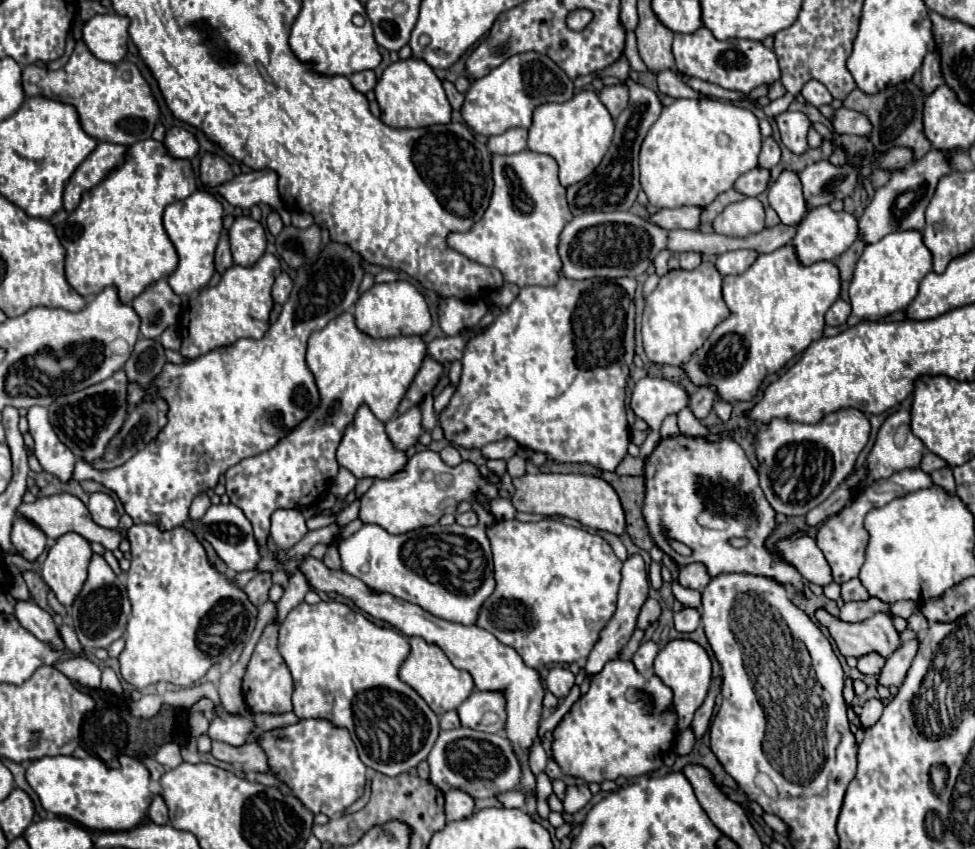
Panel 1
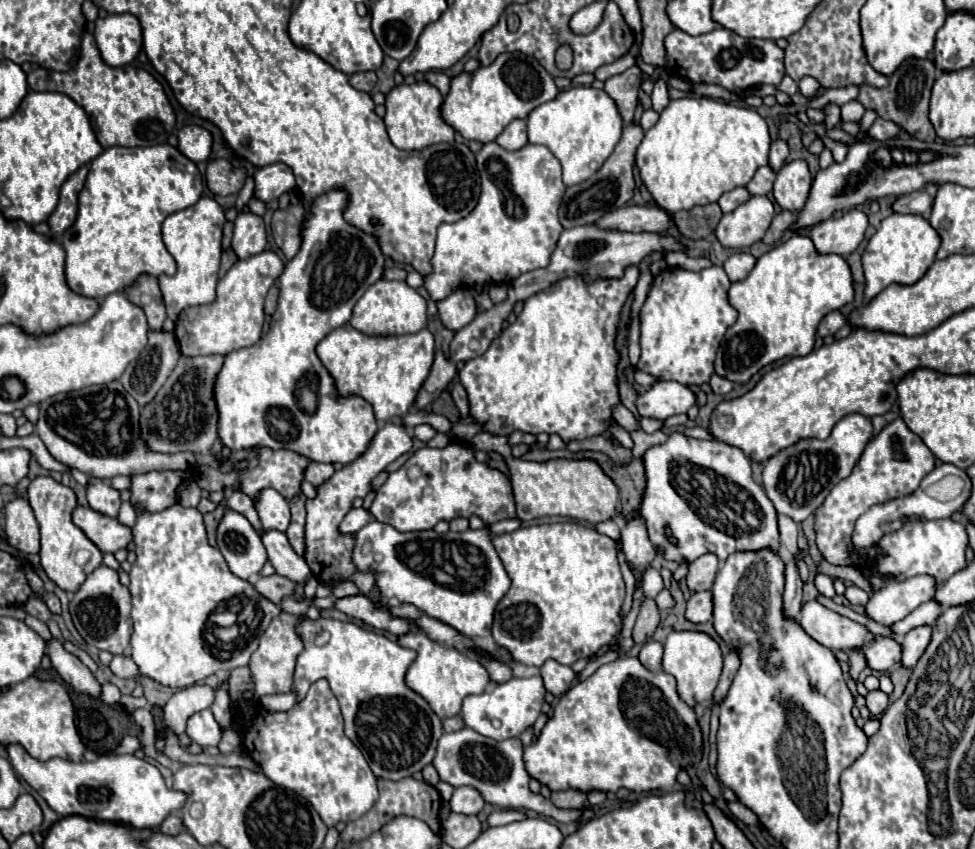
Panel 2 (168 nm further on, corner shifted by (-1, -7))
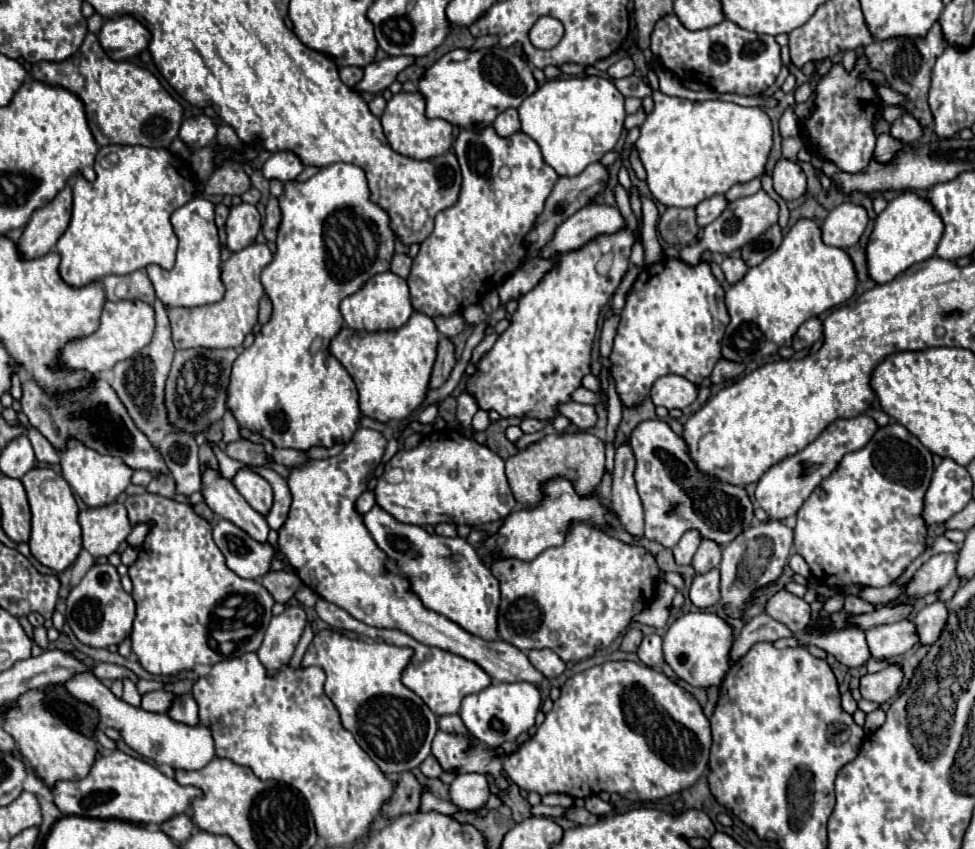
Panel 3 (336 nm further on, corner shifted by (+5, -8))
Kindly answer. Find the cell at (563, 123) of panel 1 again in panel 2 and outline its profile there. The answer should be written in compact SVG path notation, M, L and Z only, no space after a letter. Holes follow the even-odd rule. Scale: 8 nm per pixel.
M572 86L560 90L558 96L540 104L528 114L528 142L546 146L562 164L562 178L566 186L588 180L612 154L622 136L622 116L616 102L592 86Z

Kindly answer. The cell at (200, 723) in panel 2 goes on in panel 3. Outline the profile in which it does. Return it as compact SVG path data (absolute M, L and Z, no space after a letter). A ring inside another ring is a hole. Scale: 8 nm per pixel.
M180 695L174 701L168 717L178 721L178 723L186 723L188 727L196 727L200 723L200 719L198 719L198 705L192 699L192 695Z

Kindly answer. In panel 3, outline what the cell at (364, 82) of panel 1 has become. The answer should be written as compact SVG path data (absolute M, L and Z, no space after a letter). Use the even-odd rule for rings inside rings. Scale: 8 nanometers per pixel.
M342 67L340 69L340 79L348 85L348 87L354 87L362 81L362 69L360 67Z

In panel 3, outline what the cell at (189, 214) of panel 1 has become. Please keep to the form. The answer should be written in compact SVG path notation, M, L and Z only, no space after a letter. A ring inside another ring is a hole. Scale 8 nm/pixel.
M194 197L170 217L178 237L176 263L170 271L156 265L148 267L148 277L156 289L156 297L166 307L202 307L218 303L224 297L225 287L220 281L221 244L214 225L214 205L204 197Z

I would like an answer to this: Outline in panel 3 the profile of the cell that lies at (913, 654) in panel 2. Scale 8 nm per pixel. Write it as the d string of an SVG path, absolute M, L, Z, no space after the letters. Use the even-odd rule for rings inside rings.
M940 601L924 607L920 613L914 615L912 623L918 631L918 645L932 645L940 637L940 631L946 623L946 615L946 605Z

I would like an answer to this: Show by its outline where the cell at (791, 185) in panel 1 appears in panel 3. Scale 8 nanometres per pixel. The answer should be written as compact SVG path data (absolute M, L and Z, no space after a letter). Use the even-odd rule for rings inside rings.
M780 159L772 171L774 191L784 199L792 201L806 193L806 175L796 161Z

